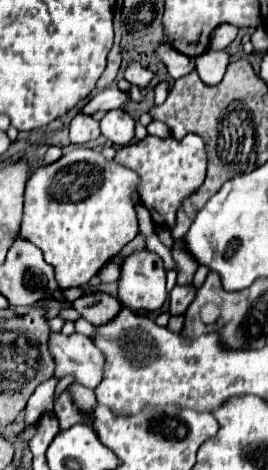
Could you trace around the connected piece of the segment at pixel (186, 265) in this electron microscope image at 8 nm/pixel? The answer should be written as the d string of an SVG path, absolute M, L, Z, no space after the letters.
M176 241L172 249L174 261L178 263L178 285L192 285L192 277L198 267L194 267L194 259L190 259L190 255L182 255L182 251L178 251L178 243L182 241Z

